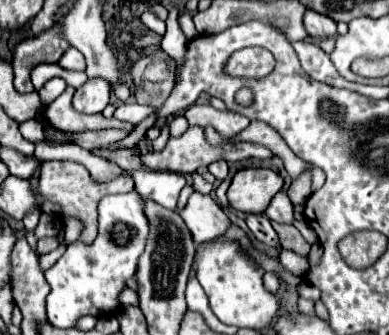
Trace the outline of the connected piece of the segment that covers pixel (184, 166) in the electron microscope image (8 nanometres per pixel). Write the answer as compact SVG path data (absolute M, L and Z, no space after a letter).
M190 126L182 136L170 138L168 144L164 146L162 152L154 152L146 156L146 164L152 170L170 170L170 172L180 172L180 174L192 174L200 166L208 166L210 162L216 160L226 160L226 162L238 162L246 158L272 158L272 152L260 144L250 144L250 142L234 142L234 144L222 144L222 146L210 146L204 138L204 128L200 126Z

